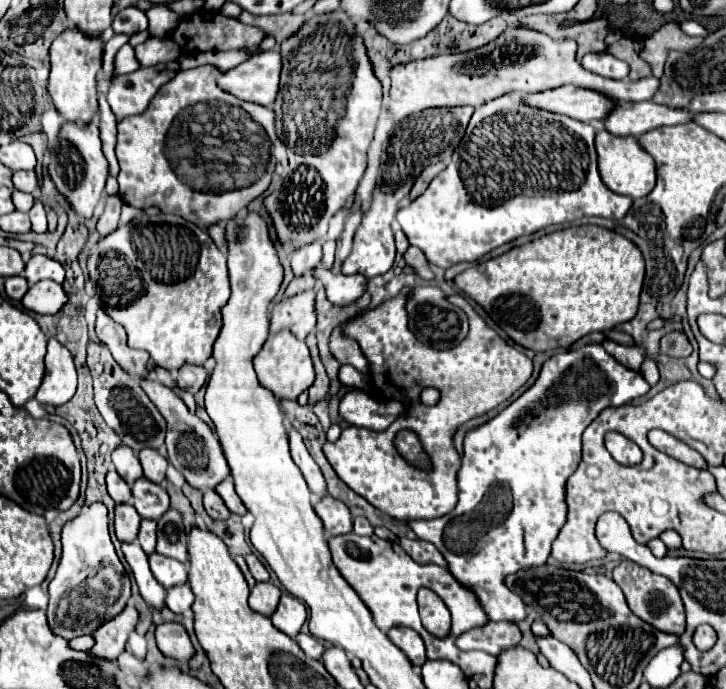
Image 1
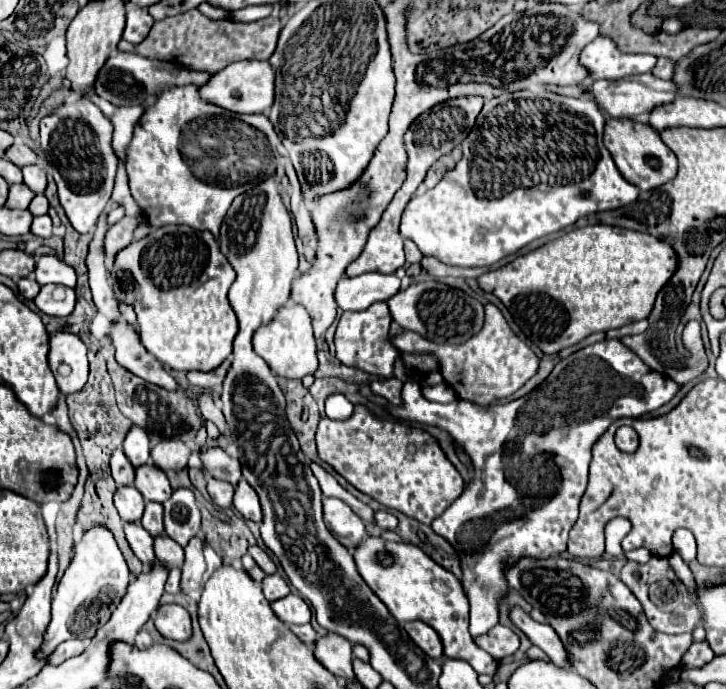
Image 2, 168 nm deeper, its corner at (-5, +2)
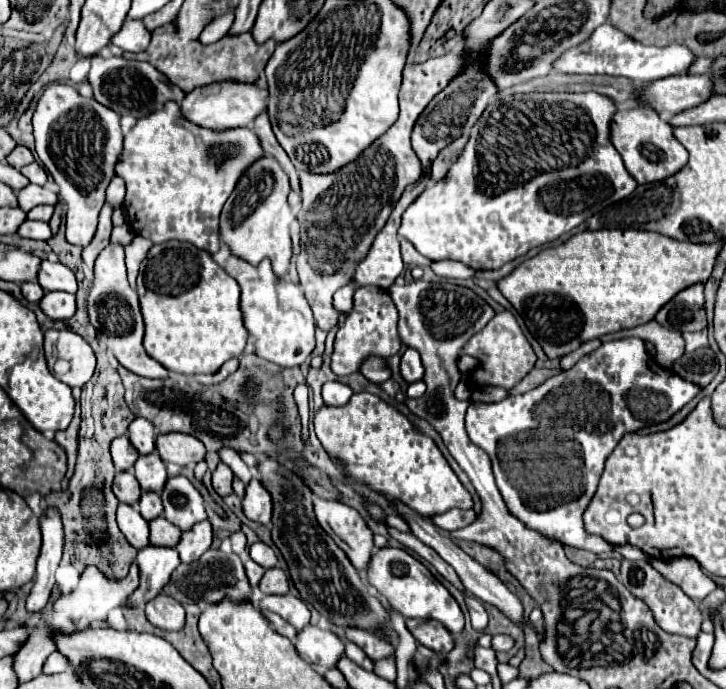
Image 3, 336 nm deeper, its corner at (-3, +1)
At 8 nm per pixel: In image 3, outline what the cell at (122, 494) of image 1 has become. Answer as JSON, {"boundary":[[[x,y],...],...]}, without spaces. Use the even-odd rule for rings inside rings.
{"boundary":[[[120,436],[112,442],[112,448],[110,448],[110,454],[112,454],[112,462],[116,466],[118,472],[128,472],[132,470],[134,462],[138,460],[138,452],[136,448],[130,444],[128,436]]]}

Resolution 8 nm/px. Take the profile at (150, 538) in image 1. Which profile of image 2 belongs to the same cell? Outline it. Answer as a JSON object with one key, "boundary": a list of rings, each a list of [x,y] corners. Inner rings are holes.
{"boundary":[[[156,501],[146,503],[142,525],[144,525],[144,529],[148,529],[148,533],[152,537],[156,537],[156,533],[164,531],[163,506],[160,503],[156,503]]]}

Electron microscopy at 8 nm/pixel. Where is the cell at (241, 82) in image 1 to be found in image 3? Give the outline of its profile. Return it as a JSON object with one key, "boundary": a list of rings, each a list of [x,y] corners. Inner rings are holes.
{"boundary":[[[216,82],[204,88],[194,88],[180,102],[182,116],[198,126],[212,130],[226,130],[238,126],[250,126],[262,110],[266,110],[266,94],[268,90],[260,82]]]}

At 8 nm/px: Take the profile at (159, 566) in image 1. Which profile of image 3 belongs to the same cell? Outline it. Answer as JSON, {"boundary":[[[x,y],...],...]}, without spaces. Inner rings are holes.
{"boundary":[[[164,516],[154,518],[150,522],[150,544],[152,546],[166,546],[166,548],[176,548],[176,544],[180,542],[180,530],[170,524]]]}

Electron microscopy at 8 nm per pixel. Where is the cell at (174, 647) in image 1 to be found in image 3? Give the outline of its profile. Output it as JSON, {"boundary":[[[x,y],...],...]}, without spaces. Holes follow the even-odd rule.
{"boundary":[[[158,594],[152,602],[146,604],[146,616],[156,628],[168,630],[168,632],[182,630],[186,622],[184,608],[166,594]]]}

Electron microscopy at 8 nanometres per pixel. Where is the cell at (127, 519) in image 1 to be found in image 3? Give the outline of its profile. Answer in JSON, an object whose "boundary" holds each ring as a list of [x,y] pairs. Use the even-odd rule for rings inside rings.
{"boundary":[[[118,472],[114,478],[112,490],[114,490],[116,498],[128,506],[136,506],[138,498],[142,496],[142,488],[138,486],[138,480],[134,478],[132,472]]]}

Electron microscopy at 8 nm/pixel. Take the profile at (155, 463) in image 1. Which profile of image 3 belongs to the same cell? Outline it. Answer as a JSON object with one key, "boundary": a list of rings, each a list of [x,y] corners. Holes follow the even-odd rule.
{"boundary":[[[180,432],[160,434],[156,438],[156,450],[164,458],[164,462],[174,462],[178,466],[196,464],[206,454],[204,444],[200,440],[188,434],[180,434]]]}

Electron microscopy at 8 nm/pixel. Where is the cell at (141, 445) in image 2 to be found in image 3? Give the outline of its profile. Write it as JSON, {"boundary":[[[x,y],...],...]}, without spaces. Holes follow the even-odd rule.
{"boundary":[[[136,418],[128,428],[128,438],[132,446],[136,446],[138,454],[150,454],[154,452],[156,442],[156,430],[146,418]]]}

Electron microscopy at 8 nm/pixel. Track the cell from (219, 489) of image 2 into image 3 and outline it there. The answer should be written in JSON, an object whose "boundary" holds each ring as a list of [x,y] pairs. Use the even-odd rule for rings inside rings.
{"boundary":[[[218,464],[218,468],[212,474],[212,486],[220,496],[232,494],[232,470],[226,464]]]}

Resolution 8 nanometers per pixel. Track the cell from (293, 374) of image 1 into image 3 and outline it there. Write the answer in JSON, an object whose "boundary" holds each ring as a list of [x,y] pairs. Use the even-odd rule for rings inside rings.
{"boundary":[[[230,256],[226,272],[236,278],[242,288],[240,308],[246,330],[256,338],[256,354],[282,368],[302,366],[314,350],[314,318],[300,288],[290,280],[276,278],[268,260],[262,260],[254,268],[248,262]]]}

